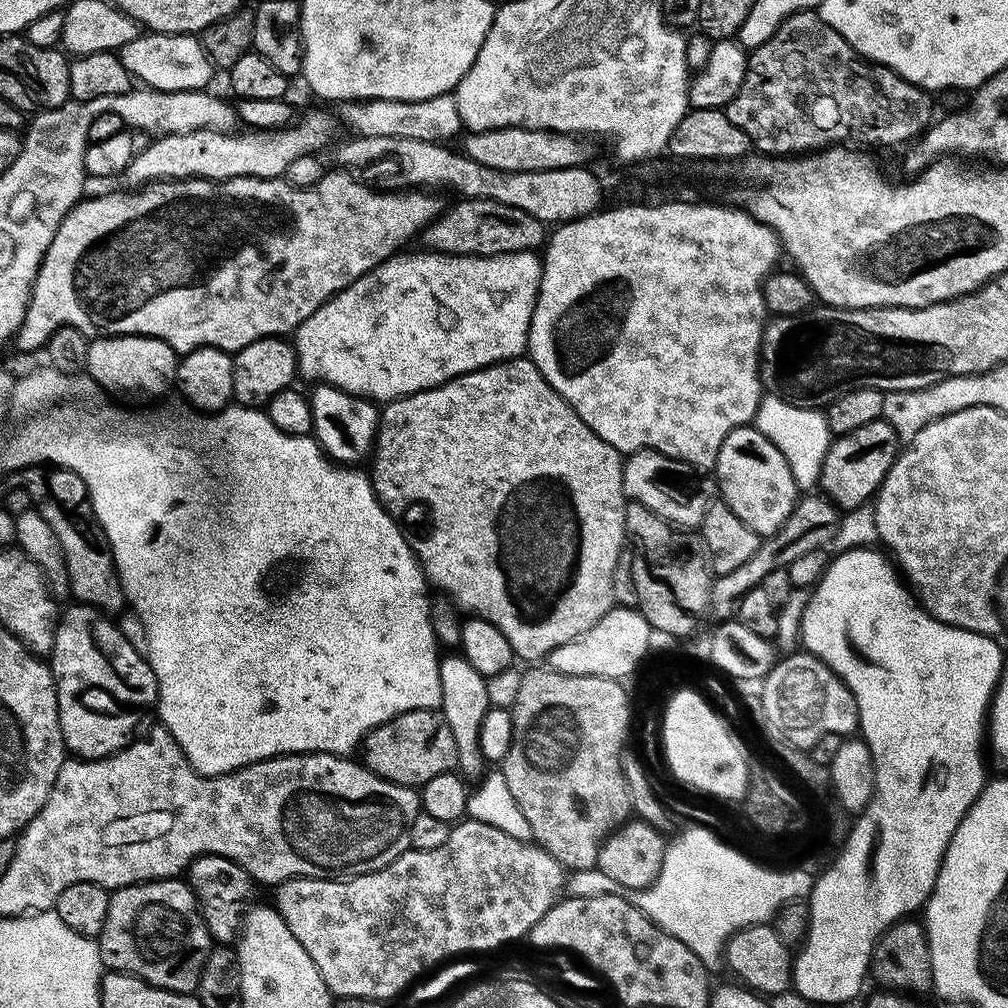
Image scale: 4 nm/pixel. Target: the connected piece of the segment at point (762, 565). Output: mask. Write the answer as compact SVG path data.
M804 494L797 499L794 510L786 522L773 536L761 539L758 550L745 564L738 566L734 576L741 593L751 588L761 587L764 579L771 571L779 568L788 569L802 554L810 554L810 550L827 549L836 539L836 529L840 527L842 519L841 509L837 508L827 496L823 494Z

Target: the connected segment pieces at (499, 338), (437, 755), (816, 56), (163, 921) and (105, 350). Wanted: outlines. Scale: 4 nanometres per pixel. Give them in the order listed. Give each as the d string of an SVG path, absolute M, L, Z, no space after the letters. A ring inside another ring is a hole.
M419 250L420 252L401 251L378 265L374 270L362 274L350 286L346 286L341 292L334 293L327 302L318 306L306 322L296 327L294 333L294 347L296 350L296 366L301 377L329 384L335 388L341 388L343 392L349 392L351 396L363 396L373 402L387 402L397 400L403 396L409 396L415 392L421 392L427 388L436 388L455 376L461 376L467 372L476 372L480 368L489 368L492 364L500 364L503 360L515 360L525 355L528 346L528 331L536 305L536 295L540 289L540 279L544 269L541 257L535 251L530 252L503 252L493 256L451 256L445 252L431 250Z
M415 708L380 724L362 741L362 763L374 774L407 788L419 789L438 774L456 772L454 730L446 722L444 713L435 708Z
M809 10L807 12L795 12L790 14L790 18L786 18L782 22L782 26L778 26L778 30L774 30L774 34L770 34L770 38L766 38L766 42L762 42L762 46L751 49L748 52L748 69L744 75L742 86L738 90L738 94L733 100L724 105L723 111L726 118L730 118L730 122L734 122L734 126L738 126L738 130L742 130L747 134L749 141L753 145L756 144L761 153L789 157L793 154L804 154L809 150L823 150L829 146L843 145L845 142L851 142L856 146L868 146L864 144L881 144L882 147L888 148L891 144L907 145L909 142L915 141L933 123L932 116L932 100L925 89L920 88L916 84L912 84L906 78L902 78L894 70L877 66L859 56L846 42L846 38L842 38L842 34L838 34L838 30L834 30L823 20L819 11Z
M169 878L166 880L144 880L140 884L131 884L125 888L117 888L109 895L108 909L106 910L106 922L102 926L98 937L98 947L100 949L100 963L105 969L113 972L125 972L131 976L142 978L148 984L153 984L155 988L170 990L171 992L195 993L200 986L200 974L204 969L204 962L208 957L214 941L208 928L204 924L204 918L200 915L200 910L196 902L196 894L183 879Z
M98 336L89 343L86 372L109 397L117 401L125 400L120 402L128 406L148 406L140 404L148 404L151 400L158 399L167 388L173 387L177 359L178 354L175 350L153 336Z

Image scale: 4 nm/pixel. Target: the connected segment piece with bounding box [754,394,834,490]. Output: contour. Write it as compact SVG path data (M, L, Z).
M768 394L760 401L754 427L766 434L766 438L770 438L770 442L774 442L778 450L782 450L797 489L812 490L817 487L826 450L834 439L831 430L828 429L827 415L823 411L787 404L781 396Z

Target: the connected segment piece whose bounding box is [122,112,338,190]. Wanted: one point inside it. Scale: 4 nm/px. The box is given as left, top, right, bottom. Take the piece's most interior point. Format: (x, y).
(205, 154)

